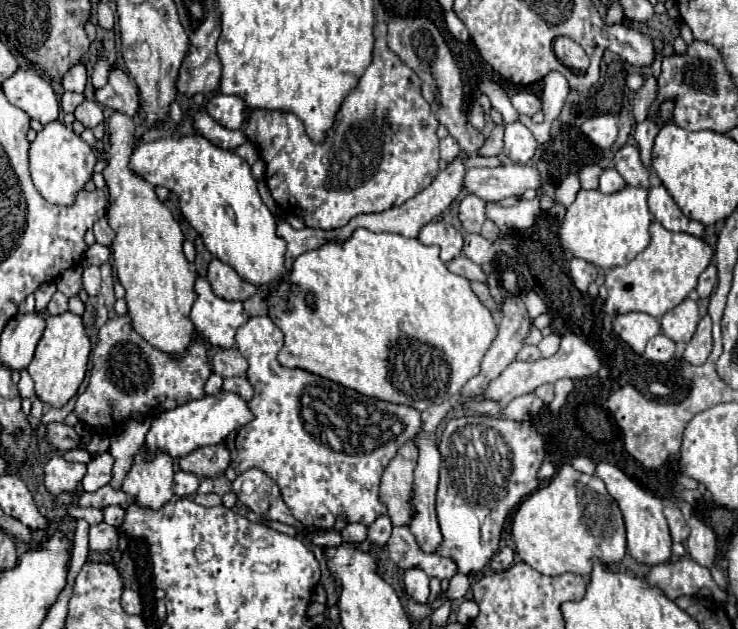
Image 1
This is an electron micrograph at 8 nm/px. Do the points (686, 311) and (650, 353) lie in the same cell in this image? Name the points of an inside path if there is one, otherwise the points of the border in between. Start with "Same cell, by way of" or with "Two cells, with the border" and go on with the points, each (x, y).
Two cells, with the border (661, 332), (663, 332), (665, 336), (668, 336), (669, 338), (671, 338), (671, 340), (674, 340), (675, 342), (689, 342)

